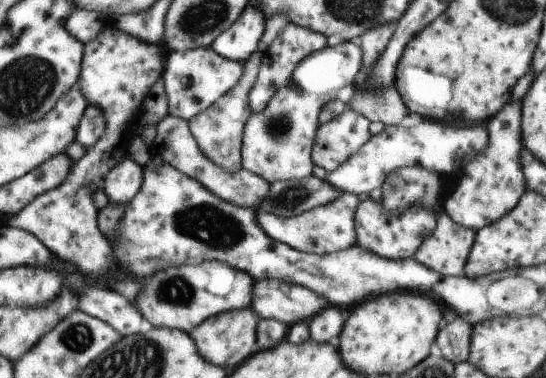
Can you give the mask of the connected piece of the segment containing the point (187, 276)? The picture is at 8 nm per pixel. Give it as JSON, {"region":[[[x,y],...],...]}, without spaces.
{"region":[[[219,261],[169,267],[158,271],[148,279],[145,291],[139,295],[140,314],[153,328],[180,329],[191,334],[210,317],[238,309],[251,308],[255,279],[245,271],[233,269]]]}

